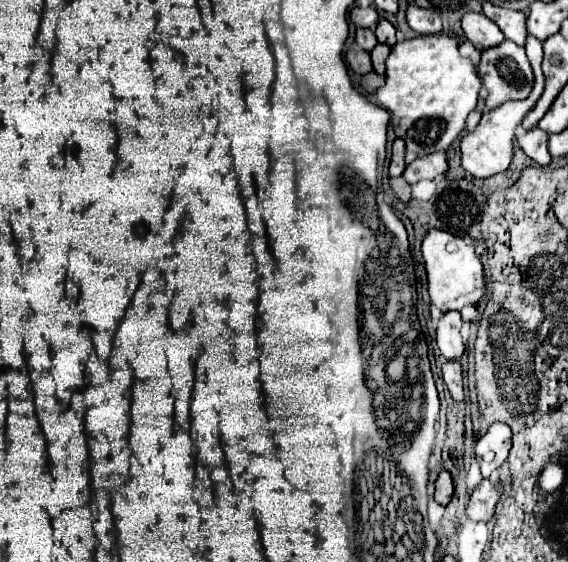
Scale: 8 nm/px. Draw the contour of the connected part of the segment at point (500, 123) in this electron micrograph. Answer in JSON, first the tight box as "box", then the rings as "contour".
{"box":[460,36,544,178],"contour":[[[530,36],[526,38],[526,54],[530,58],[530,62],[534,62],[534,86],[532,86],[532,92],[528,98],[524,100],[518,100],[518,102],[506,102],[486,114],[482,114],[482,120],[480,124],[468,132],[462,142],[460,142],[460,150],[462,150],[462,166],[466,172],[470,172],[472,176],[476,178],[488,178],[488,176],[494,176],[498,172],[504,172],[512,160],[512,140],[514,140],[514,132],[516,132],[516,126],[518,122],[526,116],[526,112],[536,104],[538,96],[542,94],[544,90],[544,76],[542,76],[542,42],[538,42],[538,38]]]}

